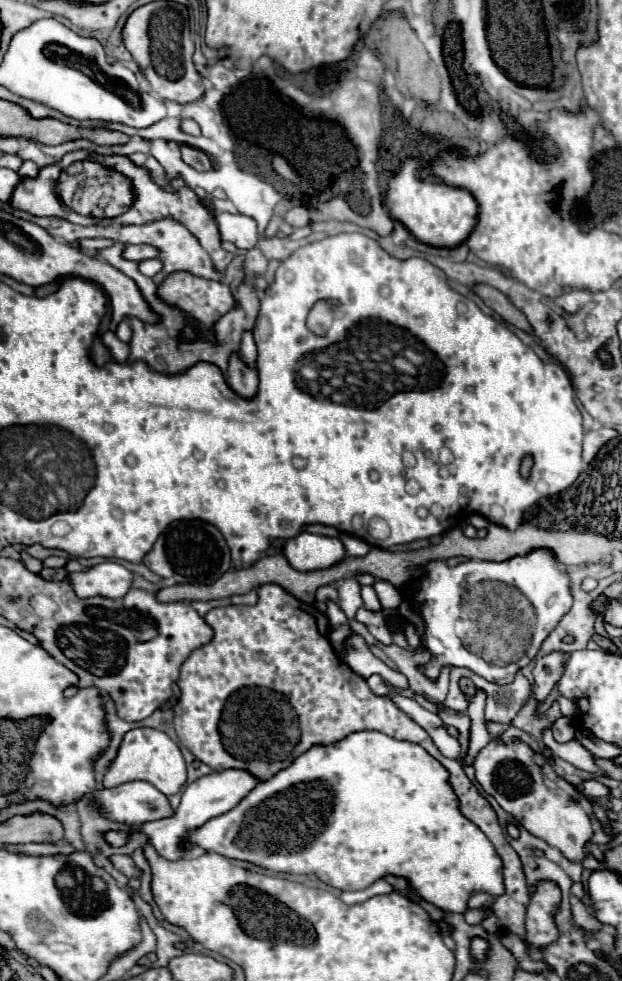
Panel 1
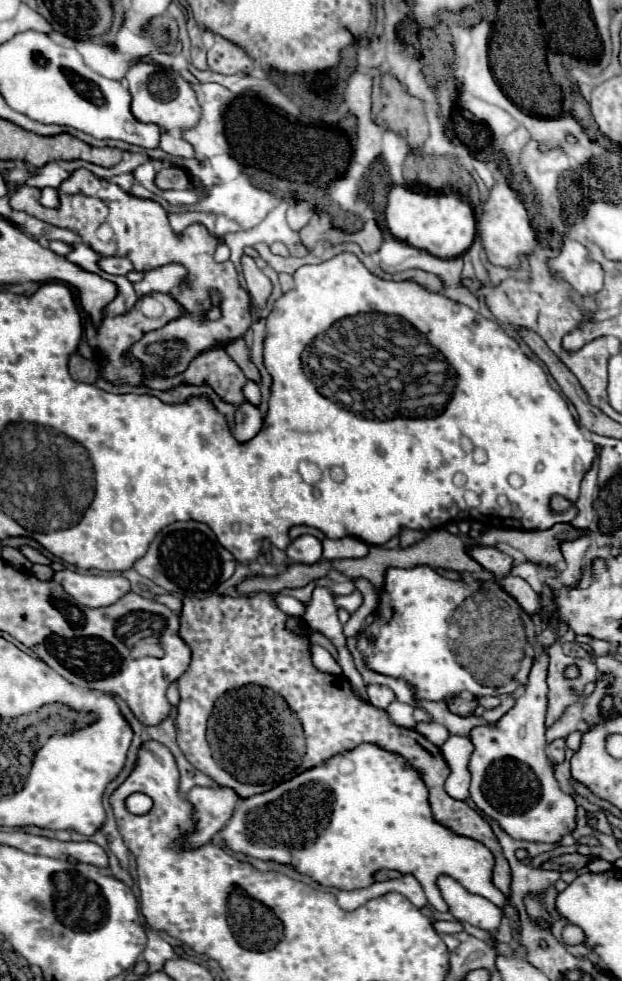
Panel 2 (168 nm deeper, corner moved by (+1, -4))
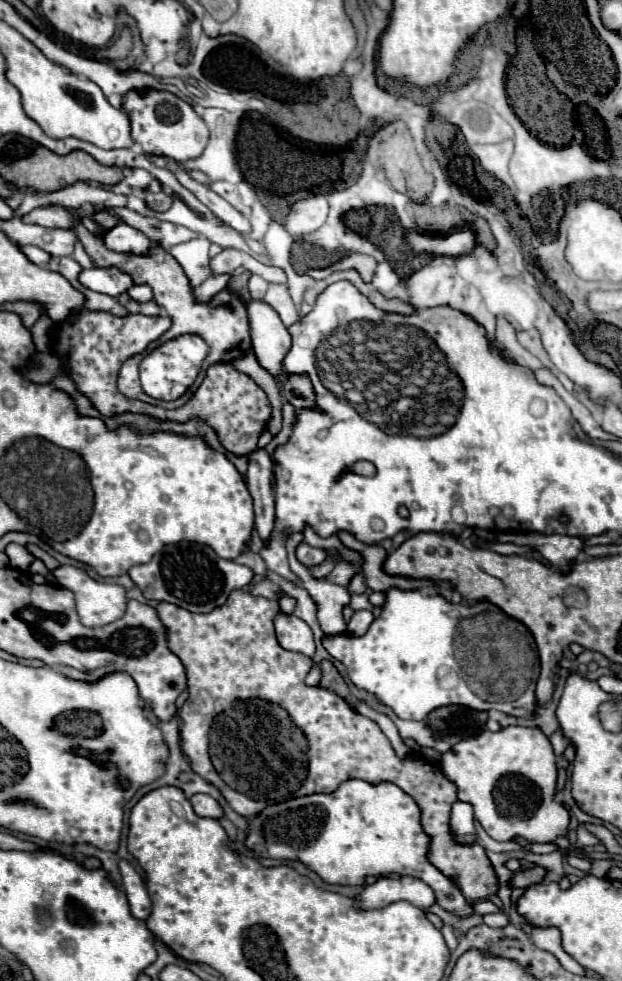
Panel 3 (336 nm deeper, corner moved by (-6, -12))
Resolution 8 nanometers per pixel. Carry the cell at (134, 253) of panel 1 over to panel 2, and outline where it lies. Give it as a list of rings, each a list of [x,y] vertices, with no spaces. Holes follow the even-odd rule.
[[[101,257],[99,269],[109,275],[127,275],[129,271],[133,271],[133,263],[125,257]]]

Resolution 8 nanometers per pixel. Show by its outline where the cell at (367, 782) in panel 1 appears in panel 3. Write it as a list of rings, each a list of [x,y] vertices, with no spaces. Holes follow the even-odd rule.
[[[348,779],[340,783],[340,787],[332,793],[312,793],[296,799],[288,799],[276,805],[266,807],[256,817],[248,819],[248,835],[246,835],[246,847],[252,849],[258,857],[274,857],[278,861],[300,861],[306,867],[310,867],[314,873],[318,873],[328,885],[354,885],[362,887],[366,885],[368,875],[410,875],[416,879],[422,879],[432,887],[436,893],[436,903],[458,915],[468,917],[472,913],[486,915],[486,913],[500,913],[502,909],[494,905],[492,901],[476,901],[474,905],[462,895],[458,883],[450,879],[448,875],[442,875],[438,867],[434,867],[428,859],[430,853],[430,835],[422,831],[422,811],[418,803],[404,793],[394,783],[370,783],[364,779]]]

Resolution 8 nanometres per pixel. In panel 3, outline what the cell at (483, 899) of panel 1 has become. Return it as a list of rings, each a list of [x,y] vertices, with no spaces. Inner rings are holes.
[[[504,913],[484,915],[484,917],[482,917],[482,921],[484,921],[488,927],[496,927],[496,929],[500,929],[500,927],[506,927],[506,925],[508,925],[508,919],[506,919],[506,915],[504,915]]]

